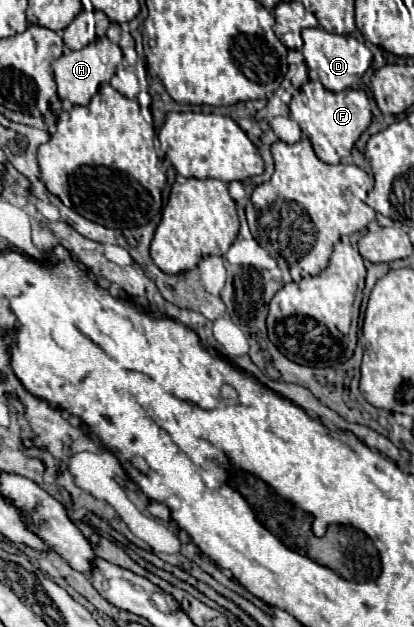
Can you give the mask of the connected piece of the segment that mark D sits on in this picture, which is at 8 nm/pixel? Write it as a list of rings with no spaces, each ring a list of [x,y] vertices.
[[[306,28],[302,30],[302,40],[304,40],[304,58],[308,68],[316,70],[320,82],[332,92],[350,88],[356,80],[362,78],[362,74],[372,64],[372,52],[368,50],[368,46],[358,42],[352,36],[330,34],[330,32],[324,32],[322,28]]]

